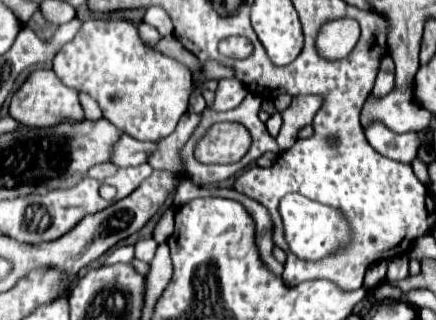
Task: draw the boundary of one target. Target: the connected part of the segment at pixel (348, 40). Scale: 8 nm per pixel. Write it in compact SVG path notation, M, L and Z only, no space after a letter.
M342 18L325 23L317 38L317 48L327 60L345 58L360 38L358 22L352 18Z

